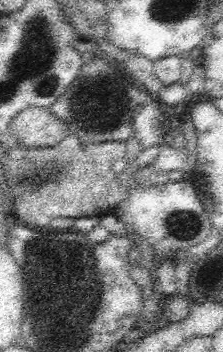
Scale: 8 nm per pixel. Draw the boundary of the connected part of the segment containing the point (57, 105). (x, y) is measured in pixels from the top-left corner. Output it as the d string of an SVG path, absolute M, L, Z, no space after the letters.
M92 57L89 62L85 62L73 83L65 90L62 96L58 97L55 103L52 103L46 110L58 117L65 125L67 125L69 136L75 136L82 143L98 144L105 141L123 141L132 137L133 115L137 113L137 109L145 103L153 104L154 99L145 91L143 84L137 85L133 79L129 79L127 83L127 73L119 67L117 63L119 59L105 59L105 57Z

